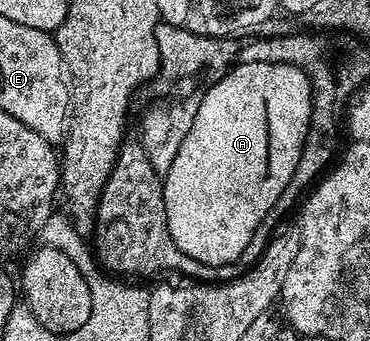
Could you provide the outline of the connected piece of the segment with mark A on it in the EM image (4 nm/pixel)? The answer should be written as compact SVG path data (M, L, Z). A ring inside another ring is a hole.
M257 58L251 64L238 62L233 65L225 74L219 75L218 80L202 98L197 101L195 110L195 121L192 122L191 129L180 144L175 158L168 166L168 170L161 177L162 181L162 203L161 211L164 213L166 229L171 235L172 242L188 258L194 258L196 262L206 263L210 267L224 267L226 265L237 265L237 260L241 261L246 254L248 242L252 242L252 234L264 222L267 216L271 215L280 198L284 194L284 186L292 180L292 174L296 174L296 166L300 162L300 154L304 150L304 142L310 135L310 119L314 109L314 98L310 91L310 79L306 77L306 72L291 64L273 64L264 58Z

